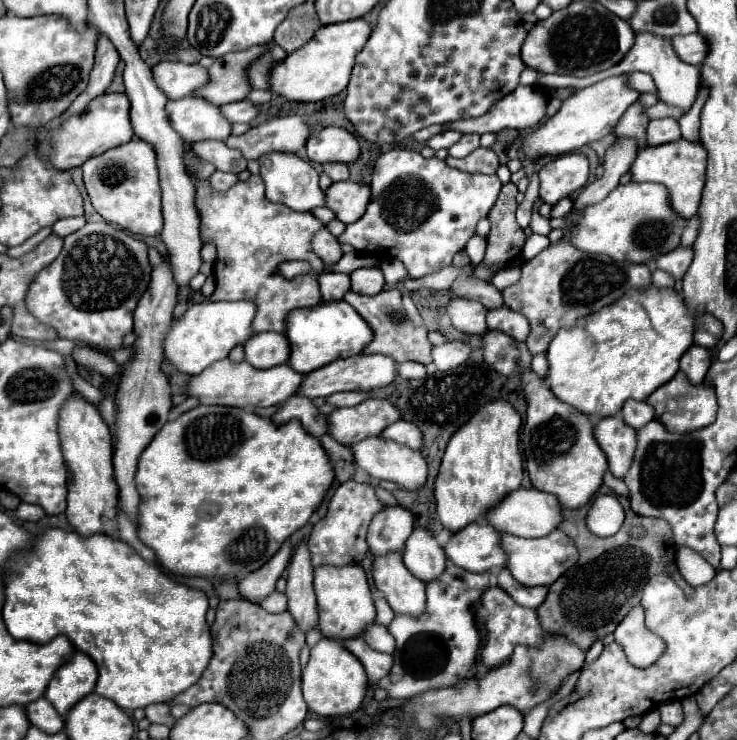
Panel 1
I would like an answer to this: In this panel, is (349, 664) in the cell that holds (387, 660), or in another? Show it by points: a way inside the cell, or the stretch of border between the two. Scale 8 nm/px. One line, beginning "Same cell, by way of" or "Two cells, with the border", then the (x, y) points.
Two cells, with the border (342, 642), (365, 667), (370, 686)

